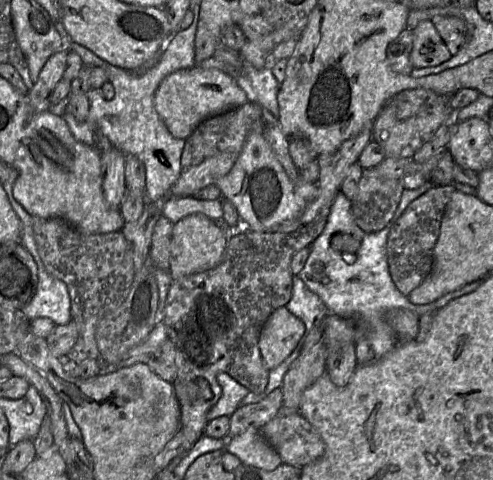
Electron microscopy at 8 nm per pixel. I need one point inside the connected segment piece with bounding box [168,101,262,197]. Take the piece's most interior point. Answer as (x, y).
(210, 152)

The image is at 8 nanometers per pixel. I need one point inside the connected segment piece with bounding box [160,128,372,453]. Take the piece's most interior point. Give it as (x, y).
(214, 318)

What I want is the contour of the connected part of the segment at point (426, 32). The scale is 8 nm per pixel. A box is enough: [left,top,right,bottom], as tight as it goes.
[410,20,452,68]

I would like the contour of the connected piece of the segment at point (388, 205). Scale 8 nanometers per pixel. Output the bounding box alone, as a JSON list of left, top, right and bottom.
[351,168,404,233]

